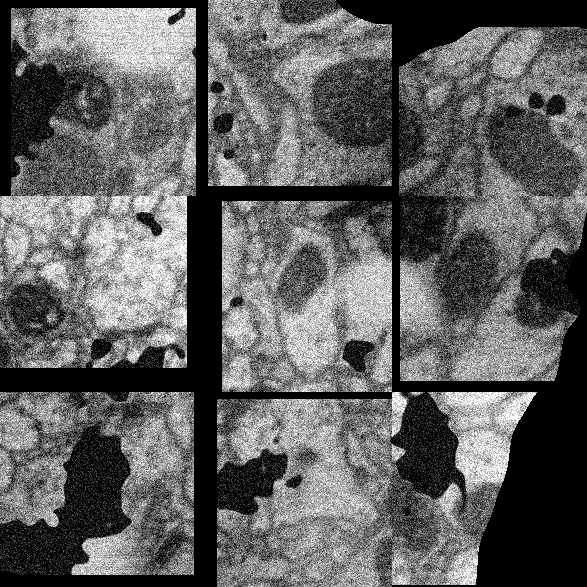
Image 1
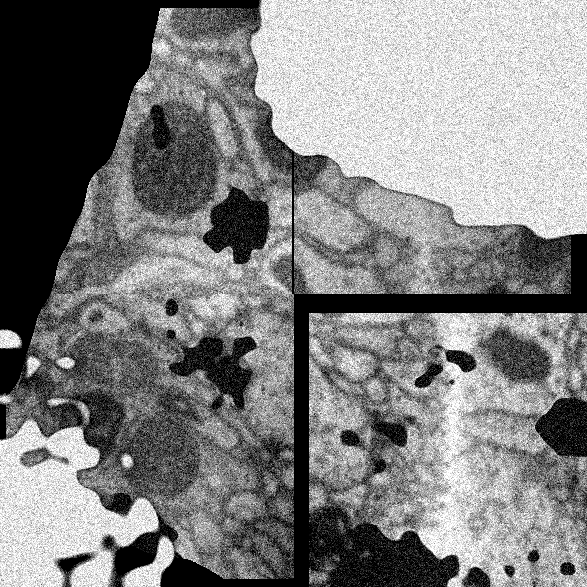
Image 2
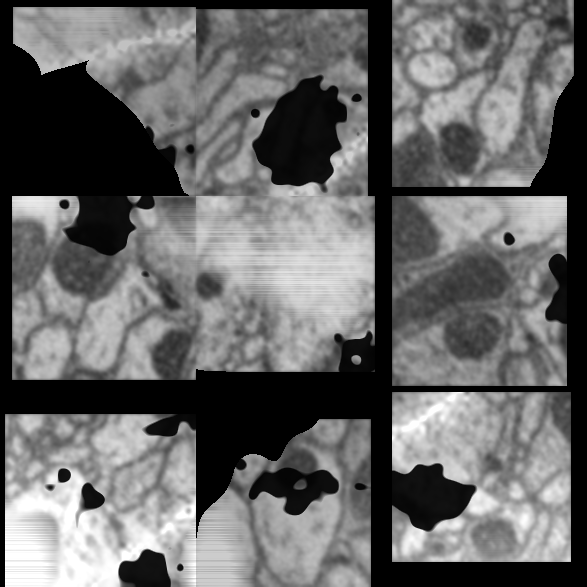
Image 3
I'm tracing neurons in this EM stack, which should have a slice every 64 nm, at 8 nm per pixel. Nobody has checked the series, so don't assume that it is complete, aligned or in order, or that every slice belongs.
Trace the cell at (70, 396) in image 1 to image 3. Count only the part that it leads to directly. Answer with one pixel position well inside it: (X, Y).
(432, 30)

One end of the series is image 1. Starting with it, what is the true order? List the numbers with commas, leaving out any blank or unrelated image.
1, 2, 3

